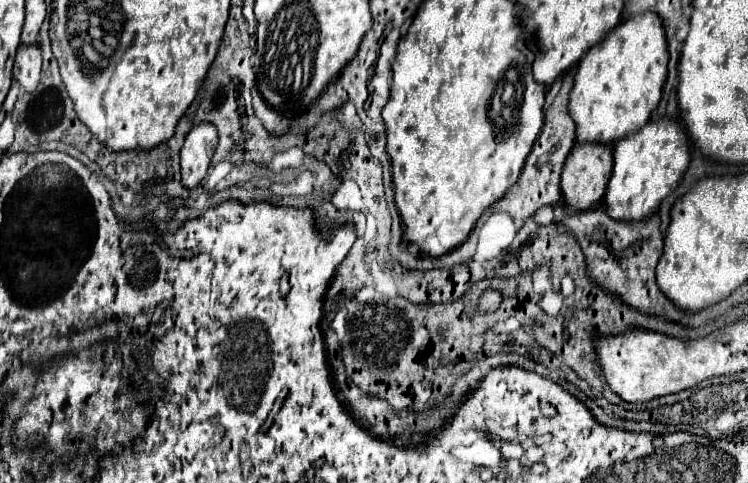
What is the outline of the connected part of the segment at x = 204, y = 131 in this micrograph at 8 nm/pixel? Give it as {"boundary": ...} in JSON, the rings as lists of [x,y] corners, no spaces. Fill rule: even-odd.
{"boundary":[[[199,123],[189,131],[181,149],[181,175],[185,187],[197,187],[199,181],[207,175],[211,157],[217,149],[217,137],[219,133],[209,123]]]}

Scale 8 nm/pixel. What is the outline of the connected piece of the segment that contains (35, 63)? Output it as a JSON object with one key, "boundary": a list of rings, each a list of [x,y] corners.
{"boundary":[[[21,45],[15,55],[13,77],[25,91],[35,91],[41,75],[41,49],[37,45]]]}

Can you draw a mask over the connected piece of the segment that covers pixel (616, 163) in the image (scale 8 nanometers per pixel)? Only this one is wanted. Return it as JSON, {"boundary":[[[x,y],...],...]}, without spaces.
{"boundary":[[[667,117],[651,119],[637,133],[631,133],[619,139],[613,145],[613,175],[609,179],[607,193],[605,193],[605,207],[609,217],[621,219],[621,221],[641,221],[649,217],[659,207],[661,199],[665,199],[677,187],[687,165],[689,165],[689,137],[685,129],[673,119],[667,119]]]}

